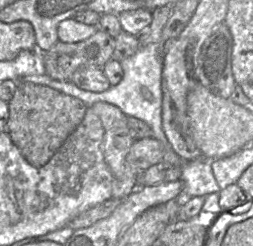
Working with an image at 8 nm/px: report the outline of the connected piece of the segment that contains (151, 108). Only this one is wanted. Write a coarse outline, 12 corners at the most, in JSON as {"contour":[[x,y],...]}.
{"contour":[[140,46],[122,61],[123,78],[104,92],[47,74],[23,78],[82,100],[107,102],[141,119],[171,146],[162,128],[162,57]]}

